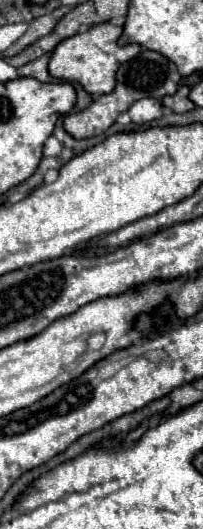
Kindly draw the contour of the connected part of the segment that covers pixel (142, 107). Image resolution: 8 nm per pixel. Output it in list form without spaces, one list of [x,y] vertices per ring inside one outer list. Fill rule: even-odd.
[[[155,97],[139,99],[139,101],[135,101],[129,107],[127,113],[129,113],[129,117],[131,117],[133,123],[143,125],[143,123],[149,123],[153,119],[159,119],[163,115],[163,103],[161,103],[161,99],[155,99]]]

